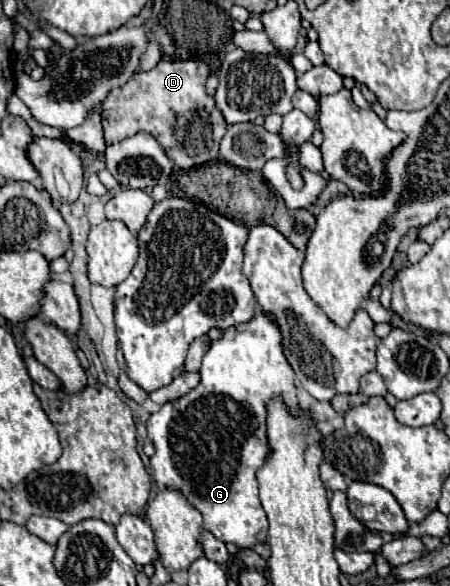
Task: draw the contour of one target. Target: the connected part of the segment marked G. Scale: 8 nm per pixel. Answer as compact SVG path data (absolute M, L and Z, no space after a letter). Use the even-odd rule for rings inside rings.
M257 311L251 321L223 329L217 341L211 341L209 351L201 365L201 383L177 401L165 403L147 421L149 439L155 445L155 455L151 457L151 469L157 487L177 487L185 493L189 503L197 507L203 515L203 529L211 531L217 539L225 543L235 543L237 547L253 547L265 541L267 519L259 501L257 487L257 467L265 459L265 403L279 397L297 411L297 387L295 373L283 355L281 329L265 311Z

